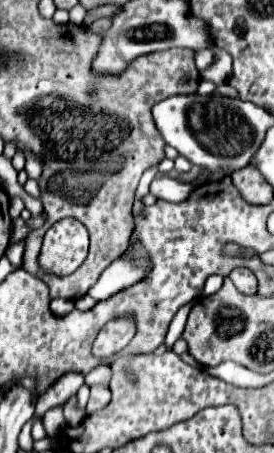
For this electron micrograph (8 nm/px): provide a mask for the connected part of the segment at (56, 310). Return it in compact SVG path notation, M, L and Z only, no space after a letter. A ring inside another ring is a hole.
M57 298L57 300L51 300L51 312L55 314L55 316L65 316L67 312L71 312L75 306L73 306L73 302L69 302L69 300L63 300L63 298Z

